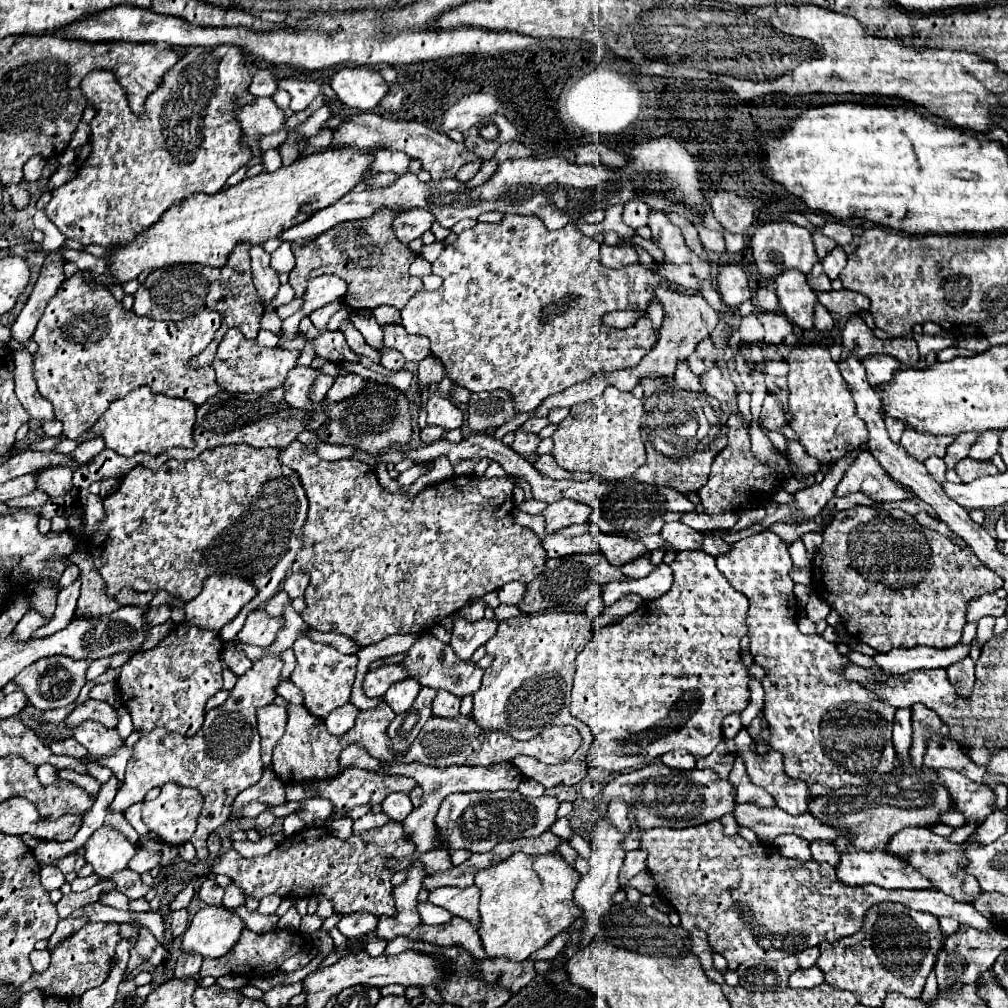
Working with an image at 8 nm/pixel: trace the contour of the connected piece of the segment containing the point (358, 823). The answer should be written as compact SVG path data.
M367 813L359 819L355 819L353 833L361 833L361 831L367 831L367 829L373 829L373 827L381 827L387 821L389 821L389 817L385 817L385 813Z

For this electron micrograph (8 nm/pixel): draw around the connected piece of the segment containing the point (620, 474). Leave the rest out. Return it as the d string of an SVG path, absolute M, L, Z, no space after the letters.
M607 387L599 397L571 407L565 421L553 433L553 451L557 465L567 471L591 471L605 479L631 477L645 463L645 447L641 441L643 401L631 393Z

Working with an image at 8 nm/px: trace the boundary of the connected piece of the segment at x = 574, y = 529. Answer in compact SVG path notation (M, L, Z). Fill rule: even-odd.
M589 523L571 525L559 533L545 533L541 545L547 557L563 557L571 553L593 553L599 551L593 535L589 533Z

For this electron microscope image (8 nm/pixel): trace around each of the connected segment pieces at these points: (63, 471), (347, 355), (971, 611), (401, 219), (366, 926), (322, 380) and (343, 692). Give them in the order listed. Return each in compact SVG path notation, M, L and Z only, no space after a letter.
M50 466L49 469L36 471L37 487L49 497L65 497L71 491L71 469Z
M329 329L319 331L319 335L311 339L311 343L315 347L315 353L329 361L341 361L341 359L359 361L359 357L349 349L341 331L329 331Z
M987 593L983 597L977 597L975 601L969 601L967 605L967 621L979 621L985 615L1001 617L1005 613L1007 599L999 599L995 593Z
M411 209L407 213L399 213L393 221L393 229L399 241L409 243L429 231L433 225L433 217L427 209Z
M351 913L351 915L343 915L341 921L337 923L337 929L351 941L351 939L359 939L367 933L371 933L371 929L377 927L377 919L371 913Z
M319 375L317 379L315 379L315 383L311 385L311 391L309 391L309 399L313 401L313 403L321 403L323 399L325 399L325 393L331 389L331 385L333 385L333 377L329 377L329 375Z
M299 637L293 643L293 651L297 657L297 665L289 679L303 691L307 711L325 719L333 709L337 709L339 705L345 705L349 701L351 687L355 681L355 671L357 671L357 657L343 655L329 645L311 641L309 637Z

